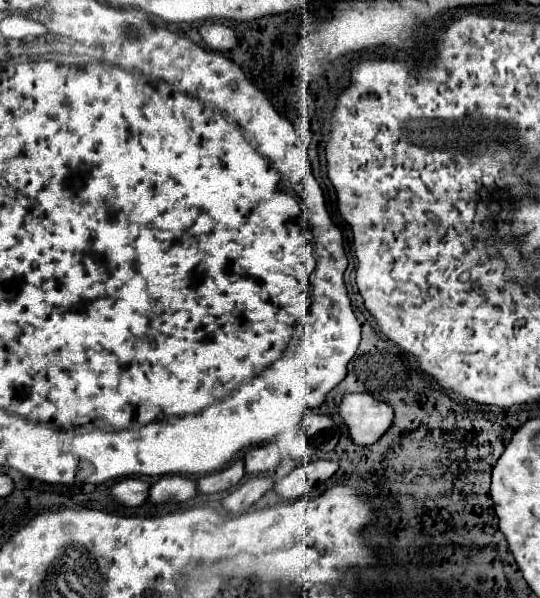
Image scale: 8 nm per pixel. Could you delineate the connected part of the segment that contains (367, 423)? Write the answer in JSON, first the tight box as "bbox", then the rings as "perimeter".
{"bbox":[339,394,393,446],"perimeter":[[[371,394],[345,396],[339,406],[339,416],[357,446],[375,444],[393,422],[391,406],[379,402]]]}

